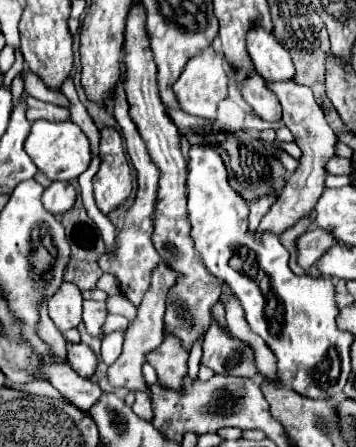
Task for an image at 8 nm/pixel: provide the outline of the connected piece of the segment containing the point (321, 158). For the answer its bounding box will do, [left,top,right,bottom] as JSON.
[256,80,338,240]

